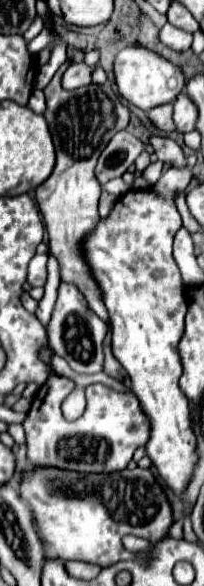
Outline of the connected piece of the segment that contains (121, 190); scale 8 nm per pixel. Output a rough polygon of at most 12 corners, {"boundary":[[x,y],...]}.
{"boundary":[[119,177],[103,189],[121,197],[129,191],[129,185]]}

